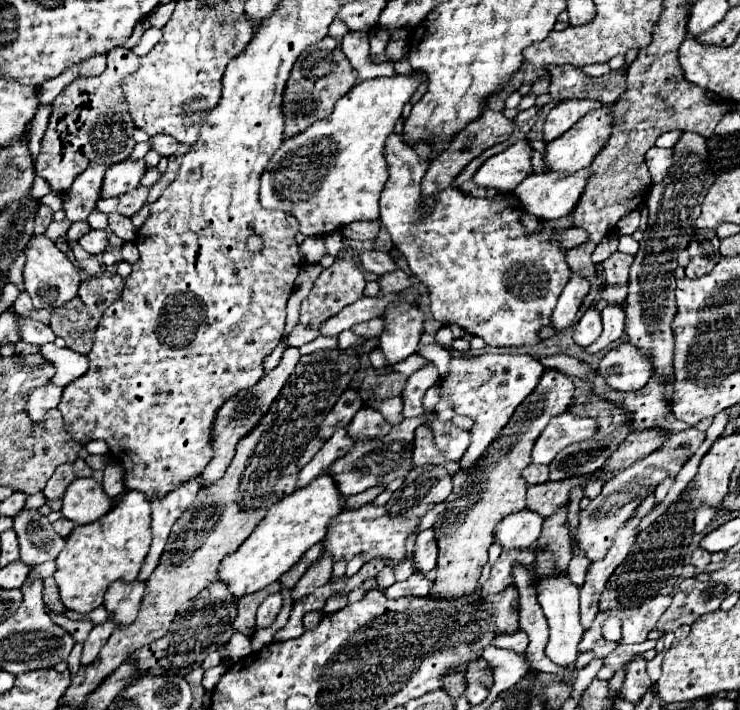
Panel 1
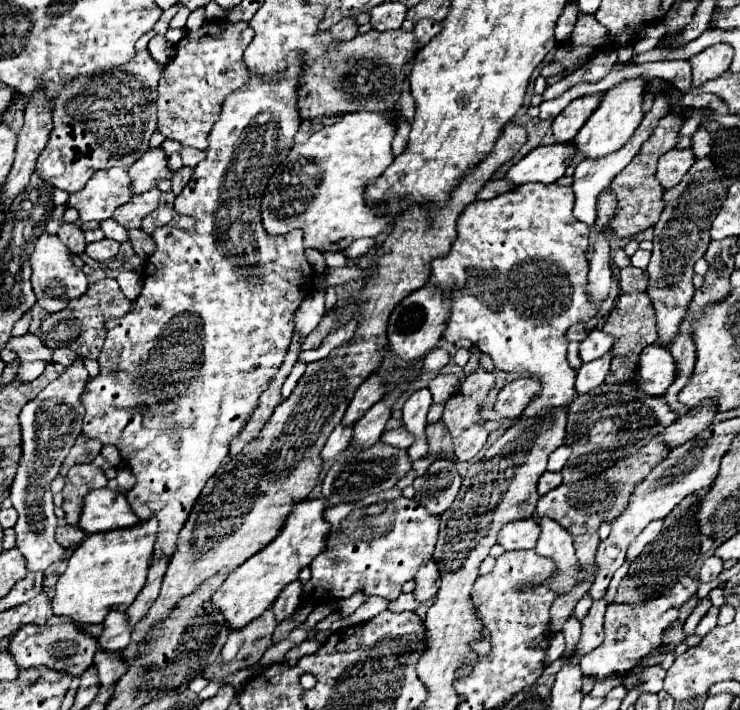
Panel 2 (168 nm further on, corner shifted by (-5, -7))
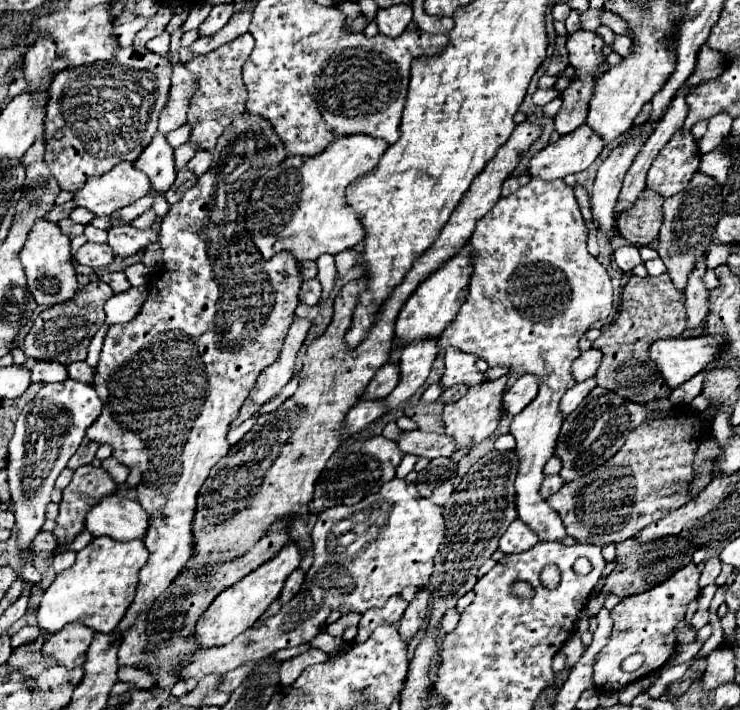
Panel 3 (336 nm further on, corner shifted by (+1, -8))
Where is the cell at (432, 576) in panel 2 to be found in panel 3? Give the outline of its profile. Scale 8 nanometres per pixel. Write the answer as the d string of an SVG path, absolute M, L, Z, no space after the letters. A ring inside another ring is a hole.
M426 588L418 590L418 596L408 604L402 620L396 624L398 632L400 632L400 638L408 644L416 634L418 630L422 628L426 616L428 616L428 596L430 592Z

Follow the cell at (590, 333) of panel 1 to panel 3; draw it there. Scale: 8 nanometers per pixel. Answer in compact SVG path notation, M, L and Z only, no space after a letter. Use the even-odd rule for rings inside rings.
M590 348L590 350L582 352L582 356L572 364L572 378L576 382L584 382L584 380L592 378L596 374L596 368L600 366L600 360L602 360L600 350Z

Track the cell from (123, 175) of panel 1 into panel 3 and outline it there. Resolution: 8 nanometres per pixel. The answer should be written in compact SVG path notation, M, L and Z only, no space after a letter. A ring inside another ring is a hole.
M156 134L152 142L146 146L146 150L138 156L134 162L136 168L140 168L152 182L152 190L158 194L164 194L172 188L176 170L174 170L174 150L166 140L166 134Z

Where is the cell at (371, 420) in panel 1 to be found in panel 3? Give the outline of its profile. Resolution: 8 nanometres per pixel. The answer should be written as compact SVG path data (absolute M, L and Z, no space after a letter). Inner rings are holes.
M412 430L412 432L402 432L398 448L404 454L414 454L414 456L450 458L456 452L456 442L448 434L426 434L420 430Z

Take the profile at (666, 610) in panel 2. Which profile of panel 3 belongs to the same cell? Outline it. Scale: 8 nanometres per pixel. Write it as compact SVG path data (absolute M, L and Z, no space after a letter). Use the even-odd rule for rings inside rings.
M688 564L684 568L680 568L674 576L670 576L666 582L636 594L636 596L628 596L624 598L614 610L612 610L612 620L614 620L614 630L610 636L610 642L600 650L596 664L594 664L594 686L604 692L604 694L612 694L612 692L620 692L624 686L628 686L630 682L648 676L650 672L660 670L674 654L676 650L676 636L674 636L674 628L678 626L680 620L684 620L686 608L692 600L696 600L696 596L700 594L700 586L698 586L698 578L700 578L700 570L696 564ZM632 654L644 654L646 660L642 664L642 668L638 668L636 672L628 674L620 670L620 664L626 656Z

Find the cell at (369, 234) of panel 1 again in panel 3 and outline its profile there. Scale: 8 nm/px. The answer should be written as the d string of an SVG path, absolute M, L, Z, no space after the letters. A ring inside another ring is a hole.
M354 248L344 250L340 254L336 254L336 270L338 270L338 278L342 278L358 260L358 252Z

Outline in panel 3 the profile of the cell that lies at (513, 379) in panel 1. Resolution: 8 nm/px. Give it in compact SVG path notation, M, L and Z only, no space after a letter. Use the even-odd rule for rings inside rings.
M524 374L520 376L504 394L504 408L508 414L520 414L530 402L532 398L536 398L538 392L538 380L532 374Z

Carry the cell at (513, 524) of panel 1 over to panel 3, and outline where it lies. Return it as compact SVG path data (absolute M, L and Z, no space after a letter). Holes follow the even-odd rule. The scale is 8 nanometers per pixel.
M514 520L506 534L500 538L500 550L504 554L518 554L518 552L526 552L530 550L540 538L532 532L532 528L528 528L528 524L524 524L522 520Z

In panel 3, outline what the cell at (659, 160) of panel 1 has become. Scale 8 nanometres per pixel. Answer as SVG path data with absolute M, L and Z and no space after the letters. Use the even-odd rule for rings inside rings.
M676 132L676 136L672 136L672 140L660 150L656 160L652 162L646 188L658 192L664 198L682 192L698 170L700 156L702 154L692 132Z

